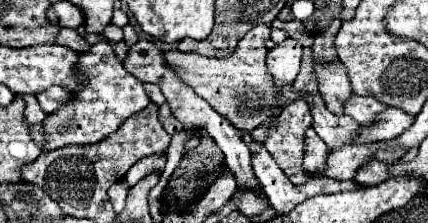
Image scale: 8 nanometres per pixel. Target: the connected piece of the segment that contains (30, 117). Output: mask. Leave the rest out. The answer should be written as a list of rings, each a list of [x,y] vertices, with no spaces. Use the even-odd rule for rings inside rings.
[[[24,95],[24,101],[26,101],[24,115],[28,123],[30,125],[34,123],[42,123],[44,117],[46,117],[46,113],[44,113],[42,107],[38,105],[36,97],[34,97],[34,95]]]

